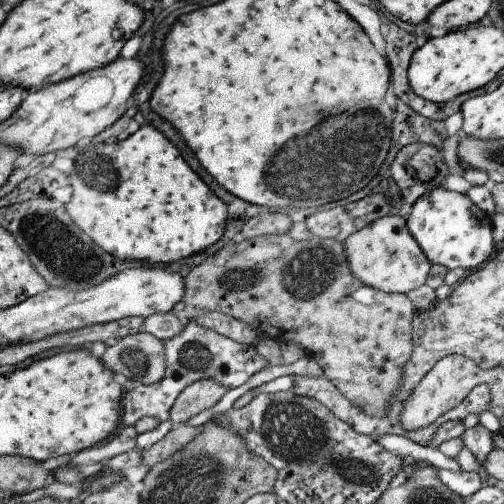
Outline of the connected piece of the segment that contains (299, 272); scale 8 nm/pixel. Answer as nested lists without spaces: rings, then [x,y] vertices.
[[[290,234],[286,235],[266,235],[253,239],[246,239],[240,243],[228,243],[224,248],[214,256],[206,259],[206,262],[193,269],[184,277],[186,284],[186,292],[183,300],[176,304],[174,313],[186,325],[189,320],[202,312],[216,311],[232,318],[248,323],[254,330],[260,334],[264,333],[272,339],[276,339],[281,343],[286,341],[296,341],[307,348],[309,358],[318,363],[322,368],[323,374],[326,375],[349,400],[350,405],[360,408],[366,415],[382,419],[389,414],[393,397],[399,390],[403,381],[403,372],[406,369],[407,362],[411,360],[411,354],[414,352],[414,303],[408,298],[407,294],[402,293],[385,293],[375,288],[362,287],[359,280],[351,273],[346,258],[346,248],[342,243],[334,239],[323,239],[314,235],[311,239],[305,241],[293,240]]]

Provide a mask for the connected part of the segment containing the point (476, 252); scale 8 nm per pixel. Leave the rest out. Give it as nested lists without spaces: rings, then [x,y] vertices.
[[[436,187],[418,197],[407,219],[411,234],[418,240],[431,264],[452,268],[478,268],[495,248],[492,215],[482,212],[468,195]]]

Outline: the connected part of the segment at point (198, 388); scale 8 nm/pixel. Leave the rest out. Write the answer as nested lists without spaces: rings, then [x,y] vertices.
[[[204,379],[187,386],[178,395],[170,409],[173,426],[188,422],[192,416],[200,414],[202,410],[212,408],[228,392],[223,386],[213,380]]]

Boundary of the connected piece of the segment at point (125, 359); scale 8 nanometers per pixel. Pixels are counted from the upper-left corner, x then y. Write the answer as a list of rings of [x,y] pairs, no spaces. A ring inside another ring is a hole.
[[[149,332],[125,336],[117,343],[116,340],[104,341],[108,346],[102,356],[104,366],[140,385],[163,380],[167,368],[166,342]]]

